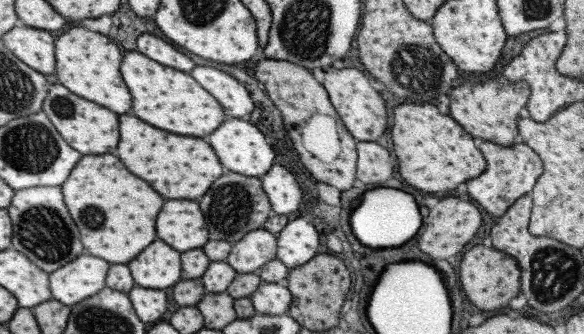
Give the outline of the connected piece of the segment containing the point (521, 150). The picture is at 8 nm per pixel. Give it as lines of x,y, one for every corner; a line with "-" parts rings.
477,138
473,142
477,144
477,150
481,150
484,161
487,162
487,168
485,168
485,172
481,172
481,176
469,180
465,184
467,186
465,190
483,210
499,217
507,211
511,203
533,188
533,182
541,176
541,170
543,170
541,162
539,162
537,154
518,139
508,147
477,140

